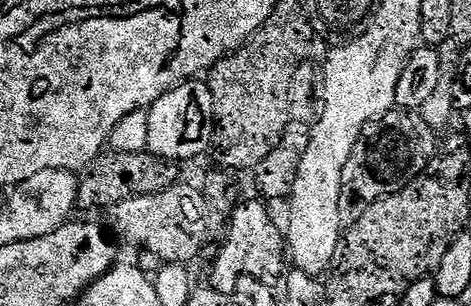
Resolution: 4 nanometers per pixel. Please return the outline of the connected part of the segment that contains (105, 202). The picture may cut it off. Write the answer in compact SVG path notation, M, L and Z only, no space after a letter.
M148 151L141 153L109 153L102 152L101 156L94 160L87 172L80 178L82 194L80 204L94 205L97 209L112 210L124 201L130 201L133 197L146 197L167 191L173 185L178 184L178 170L171 162L164 162L161 157Z

